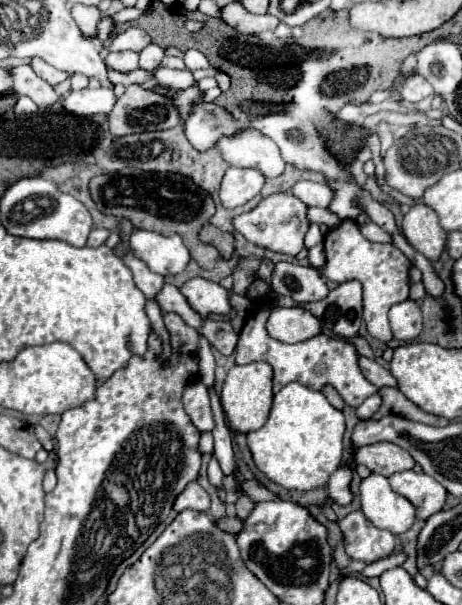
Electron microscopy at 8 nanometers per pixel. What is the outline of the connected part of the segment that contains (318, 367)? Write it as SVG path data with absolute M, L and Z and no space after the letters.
M258 308L244 324L240 332L240 340L236 346L236 362L248 364L256 360L266 360L274 368L274 392L278 392L282 386L290 382L300 382L302 386L308 386L312 390L320 390L322 386L330 384L338 390L338 394L344 398L346 404L358 408L368 396L376 394L378 388L370 384L364 374L358 368L358 352L348 340L338 340L332 336L314 336L298 344L284 344L266 332L266 316L270 314L270 308Z

